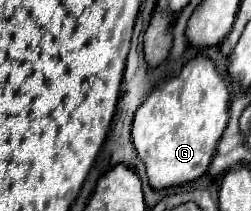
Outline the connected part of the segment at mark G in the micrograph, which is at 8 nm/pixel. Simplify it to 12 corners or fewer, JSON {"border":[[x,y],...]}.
{"border":[[200,55],[140,105],[152,189],[206,173],[230,79]]}

